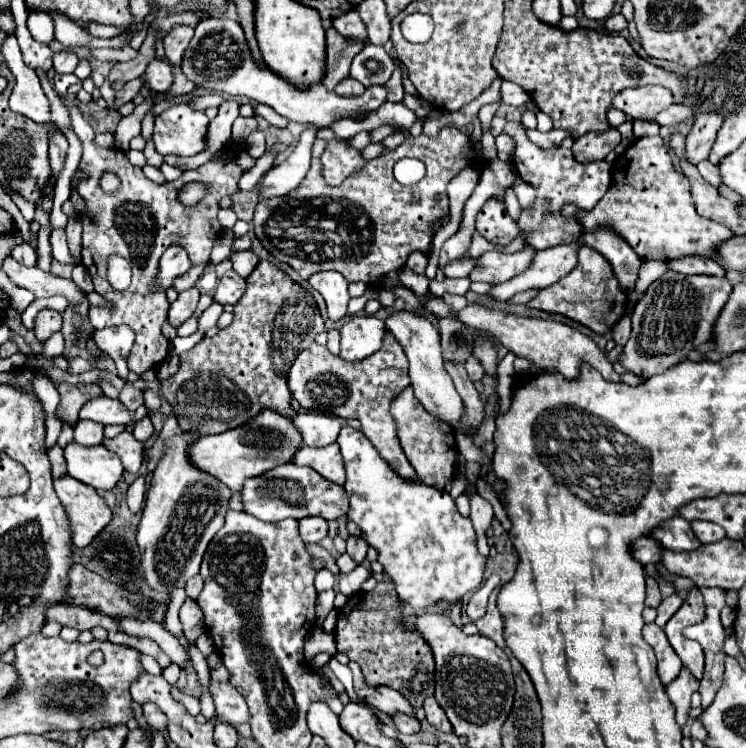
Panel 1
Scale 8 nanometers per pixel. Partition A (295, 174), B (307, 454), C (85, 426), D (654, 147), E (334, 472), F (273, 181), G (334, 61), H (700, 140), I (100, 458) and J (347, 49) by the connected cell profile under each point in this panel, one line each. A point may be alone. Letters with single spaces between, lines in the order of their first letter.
A F
B E
C
D
G J
H
I

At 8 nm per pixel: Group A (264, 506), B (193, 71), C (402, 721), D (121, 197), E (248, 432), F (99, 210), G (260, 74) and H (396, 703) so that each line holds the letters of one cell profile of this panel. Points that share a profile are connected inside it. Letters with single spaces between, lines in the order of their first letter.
A
B G
C
D F
E
H

